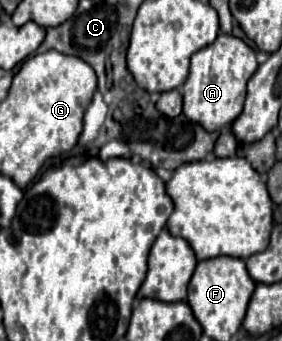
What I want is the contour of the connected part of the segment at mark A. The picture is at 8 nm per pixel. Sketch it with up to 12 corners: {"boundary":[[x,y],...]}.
{"boundary":[[220,33],[192,55],[184,115],[206,131],[242,111],[254,49]]}

